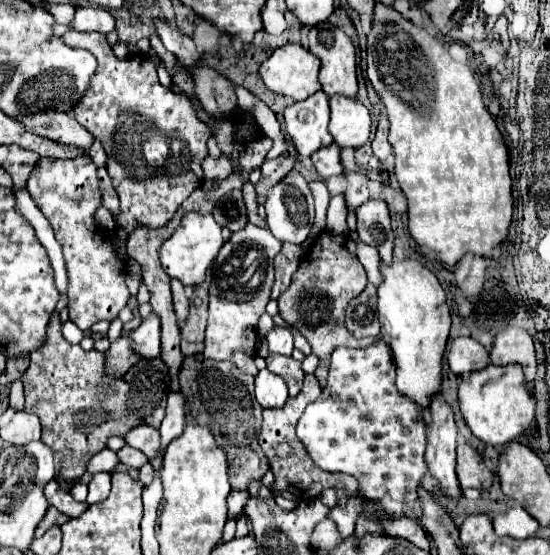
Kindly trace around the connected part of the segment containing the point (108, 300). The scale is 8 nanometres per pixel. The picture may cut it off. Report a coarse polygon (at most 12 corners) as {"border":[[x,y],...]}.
{"border":[[41,158],[27,190],[61,242],[83,332],[131,298],[95,224],[97,166]]}

